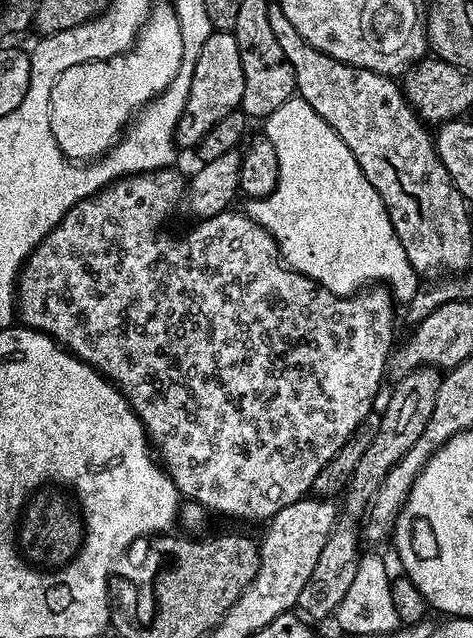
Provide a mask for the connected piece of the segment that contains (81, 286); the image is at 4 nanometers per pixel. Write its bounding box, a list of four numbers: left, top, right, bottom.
[17,179,395,521]

